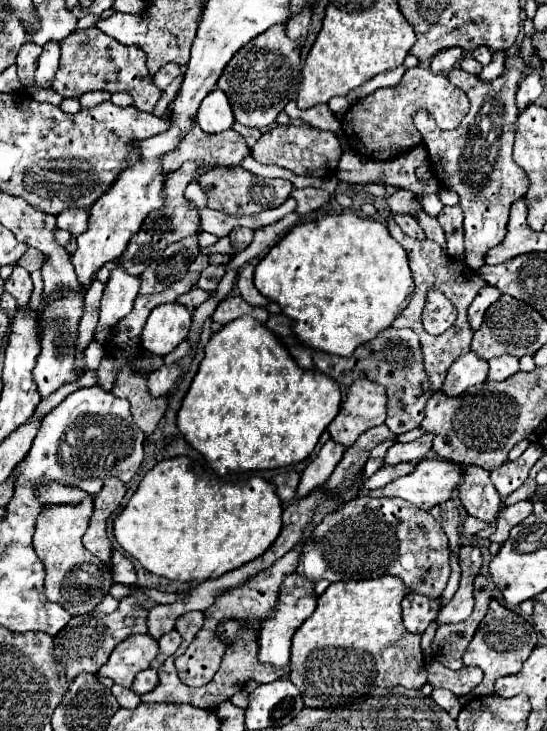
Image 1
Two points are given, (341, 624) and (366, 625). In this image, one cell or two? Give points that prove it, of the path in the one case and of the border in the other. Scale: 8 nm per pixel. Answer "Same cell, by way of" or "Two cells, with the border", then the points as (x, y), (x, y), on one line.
Same cell, by way of (354, 626)

